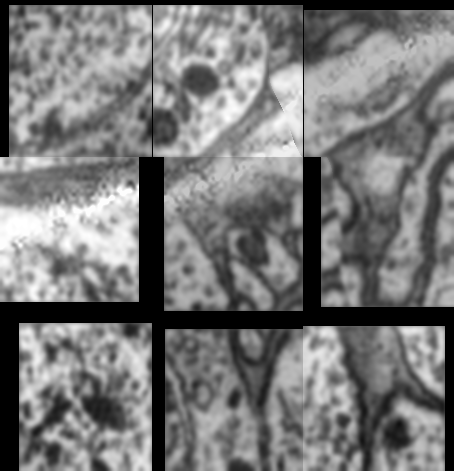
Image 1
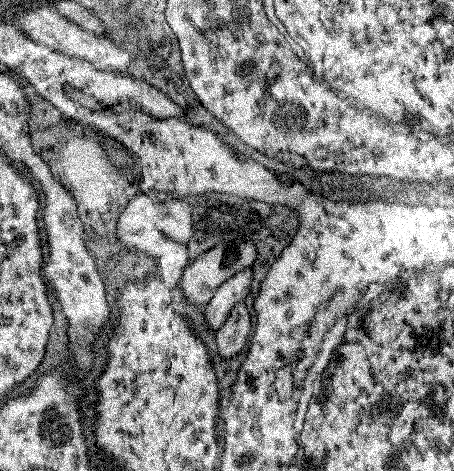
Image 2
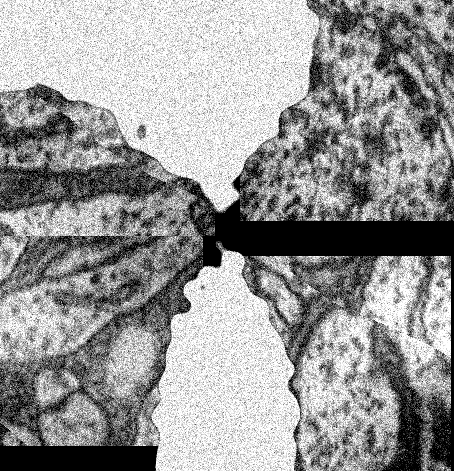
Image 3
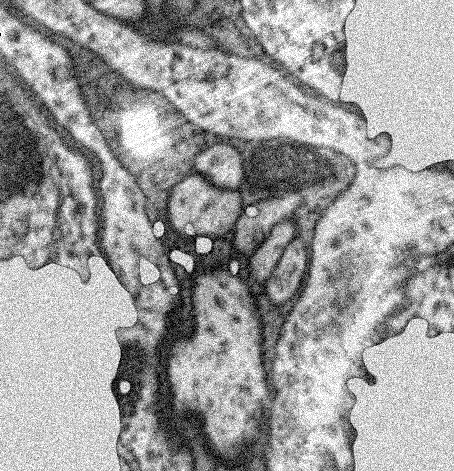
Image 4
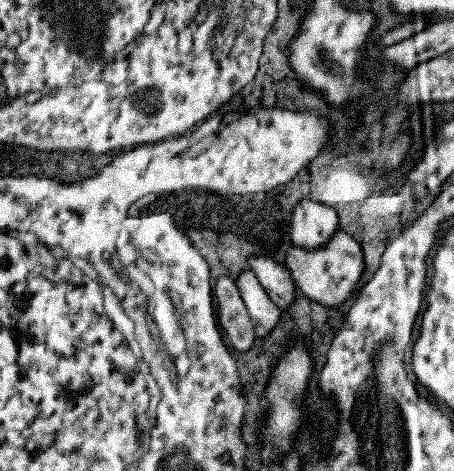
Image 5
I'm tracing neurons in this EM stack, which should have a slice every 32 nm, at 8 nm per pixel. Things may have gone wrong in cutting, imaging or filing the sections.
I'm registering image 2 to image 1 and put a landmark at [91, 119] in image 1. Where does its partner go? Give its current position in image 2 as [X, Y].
[365, 108]

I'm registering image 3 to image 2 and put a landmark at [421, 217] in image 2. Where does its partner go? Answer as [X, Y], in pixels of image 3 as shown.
[67, 211]

